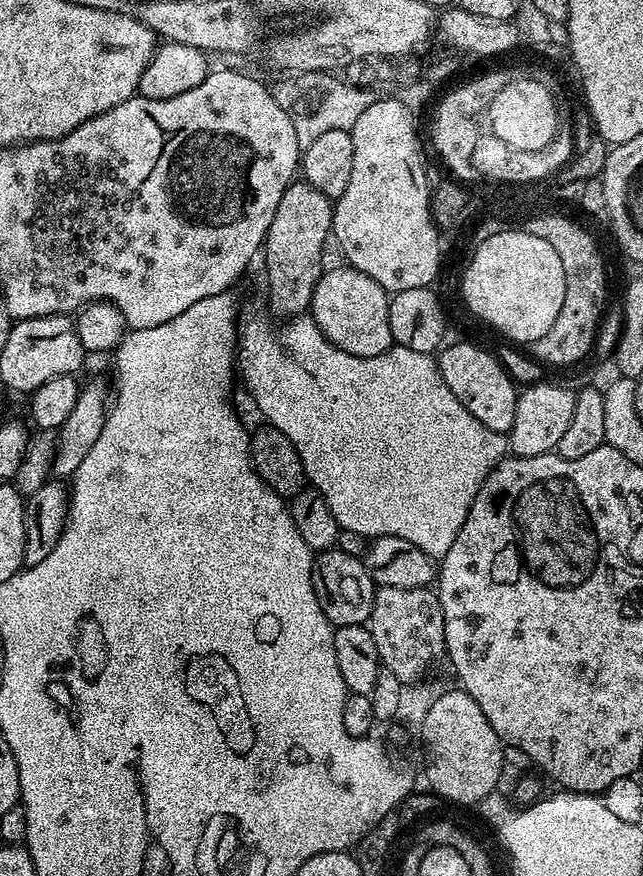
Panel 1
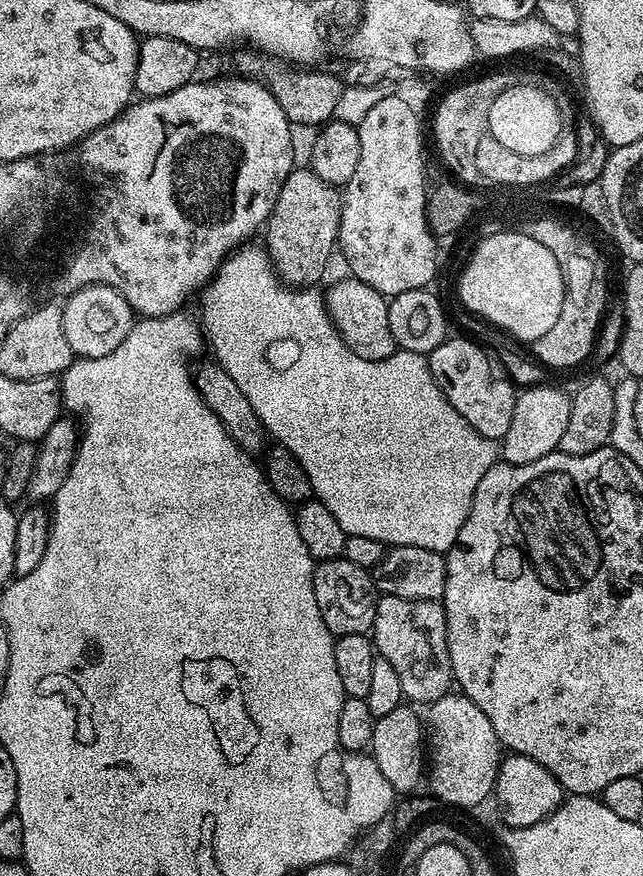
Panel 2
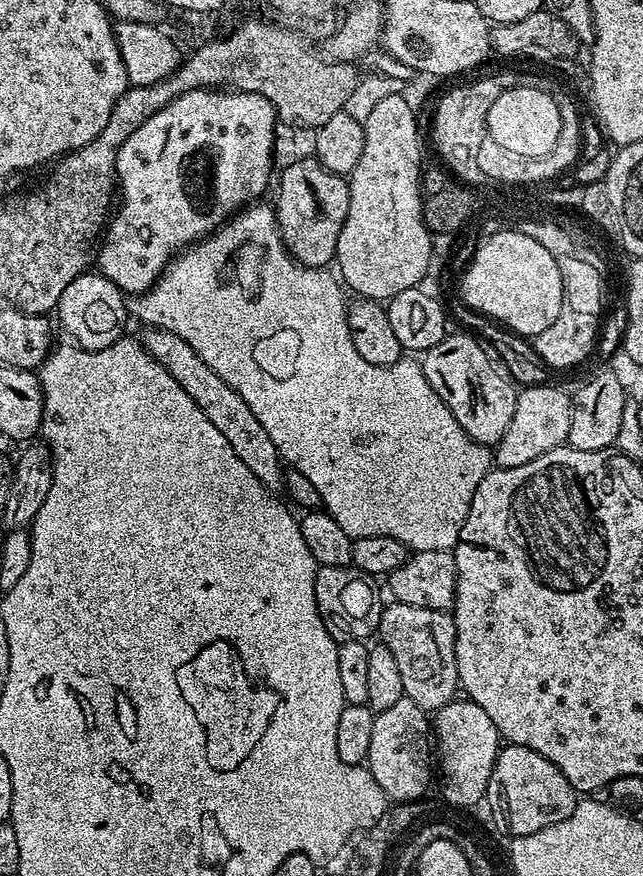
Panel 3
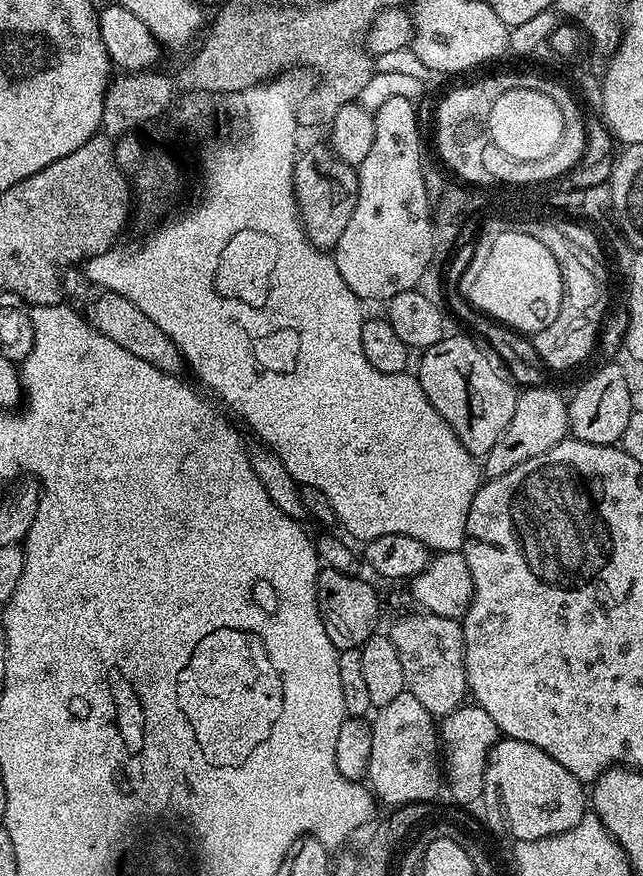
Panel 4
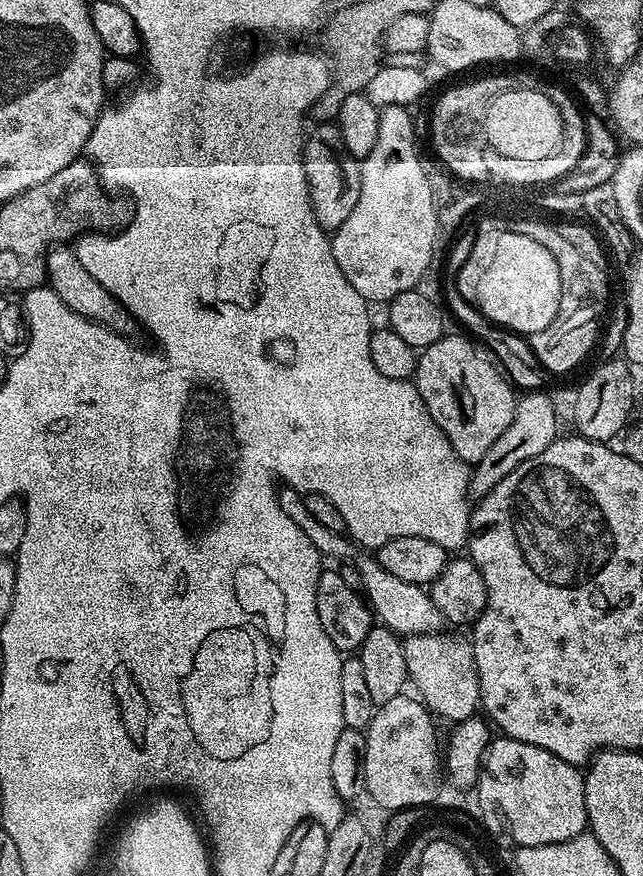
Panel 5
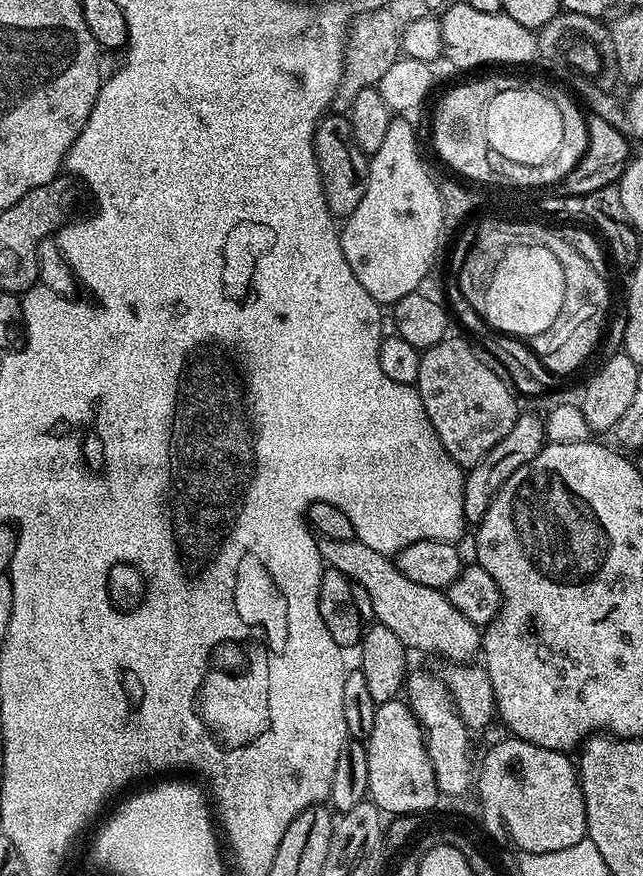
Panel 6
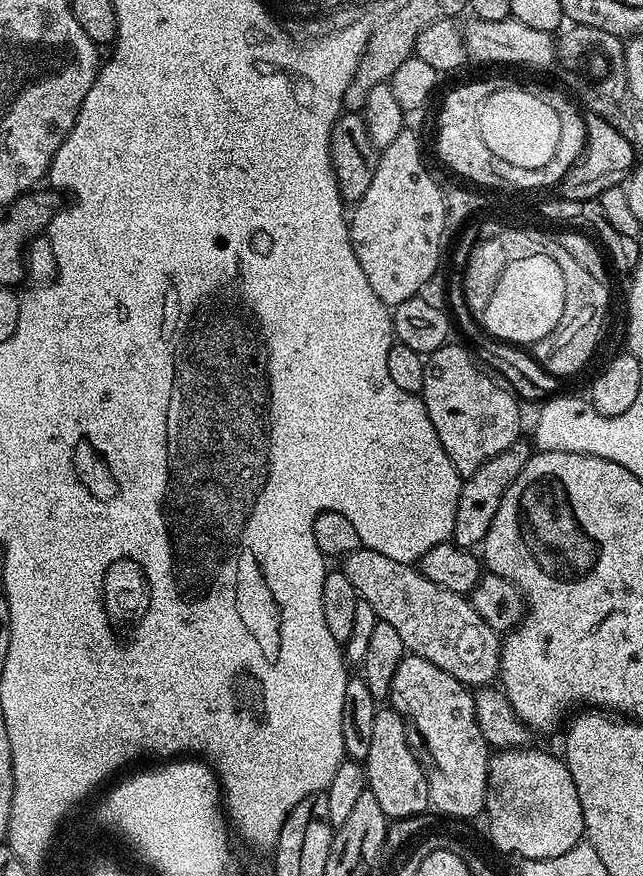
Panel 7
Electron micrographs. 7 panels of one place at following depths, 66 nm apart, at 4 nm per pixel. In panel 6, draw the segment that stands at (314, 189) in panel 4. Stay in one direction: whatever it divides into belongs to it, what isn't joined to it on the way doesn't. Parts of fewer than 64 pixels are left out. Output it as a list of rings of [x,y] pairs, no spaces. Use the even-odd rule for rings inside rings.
[[[328,114],[316,126],[316,133],[312,135],[314,154],[318,162],[318,170],[324,178],[324,197],[333,217],[347,218],[362,202],[362,194],[366,194],[368,181],[369,157],[354,142],[352,123],[347,115]]]

